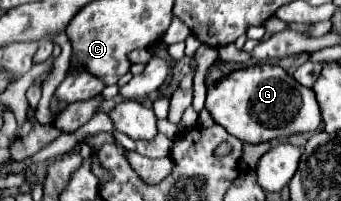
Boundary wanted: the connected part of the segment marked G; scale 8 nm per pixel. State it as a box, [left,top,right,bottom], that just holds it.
[207,64,321,144]

